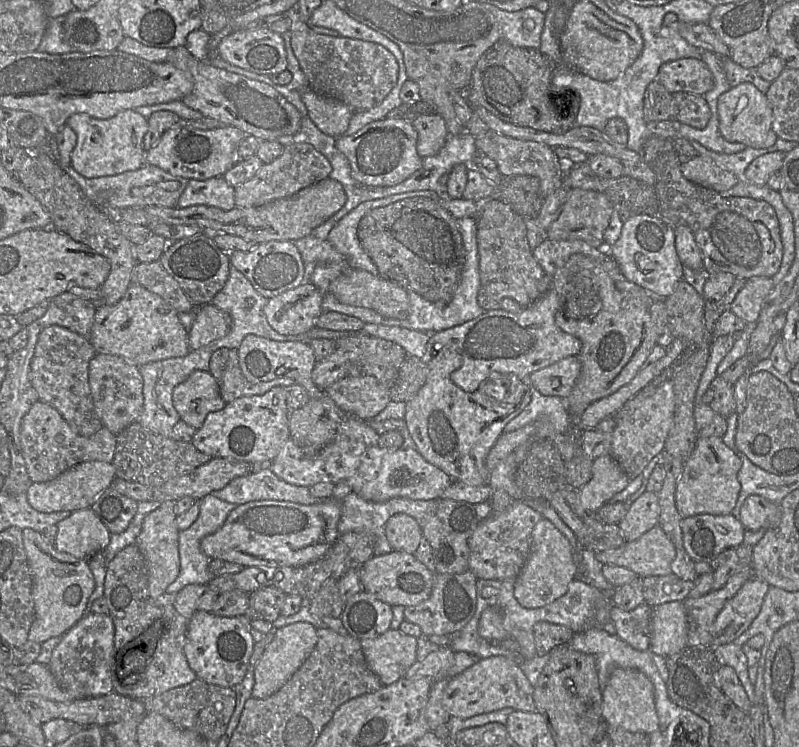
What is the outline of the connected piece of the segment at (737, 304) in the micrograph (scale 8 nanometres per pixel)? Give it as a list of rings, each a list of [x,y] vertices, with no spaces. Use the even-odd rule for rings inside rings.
[[[755,276],[747,279],[732,302],[730,311],[746,323],[757,322],[762,305],[773,288],[772,278]]]

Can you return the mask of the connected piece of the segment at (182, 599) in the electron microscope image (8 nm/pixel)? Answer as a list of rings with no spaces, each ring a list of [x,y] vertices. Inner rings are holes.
[[[190,584],[176,594],[174,608],[177,613],[190,620],[198,611],[211,612],[218,595],[208,585]]]

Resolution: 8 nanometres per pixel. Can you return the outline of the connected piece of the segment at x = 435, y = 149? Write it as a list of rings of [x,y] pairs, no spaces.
[[[439,114],[420,115],[412,125],[418,132],[416,149],[421,158],[436,155],[445,145],[448,131]]]

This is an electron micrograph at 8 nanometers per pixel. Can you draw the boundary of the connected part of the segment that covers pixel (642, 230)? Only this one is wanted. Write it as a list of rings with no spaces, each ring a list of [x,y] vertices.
[[[632,214],[623,223],[618,240],[611,247],[606,247],[606,251],[617,262],[624,277],[648,290],[654,299],[670,296],[677,283],[683,279],[683,264],[675,248],[675,228],[665,224],[658,215]]]

